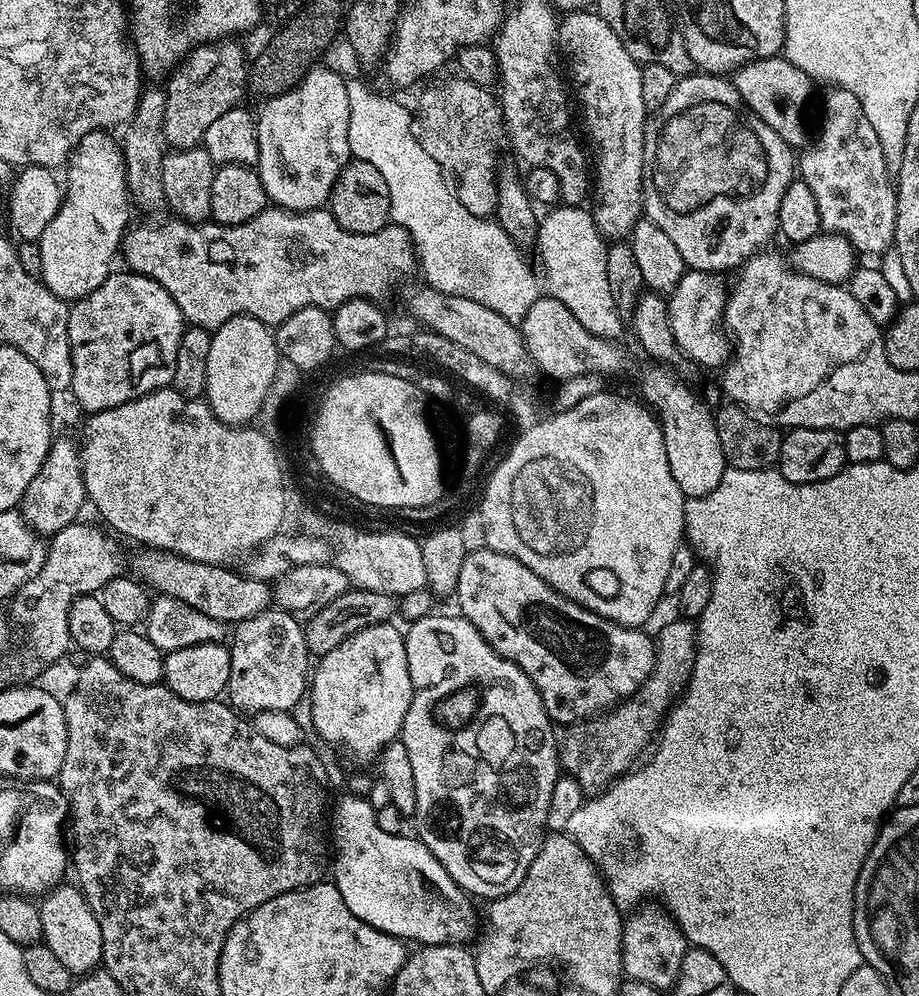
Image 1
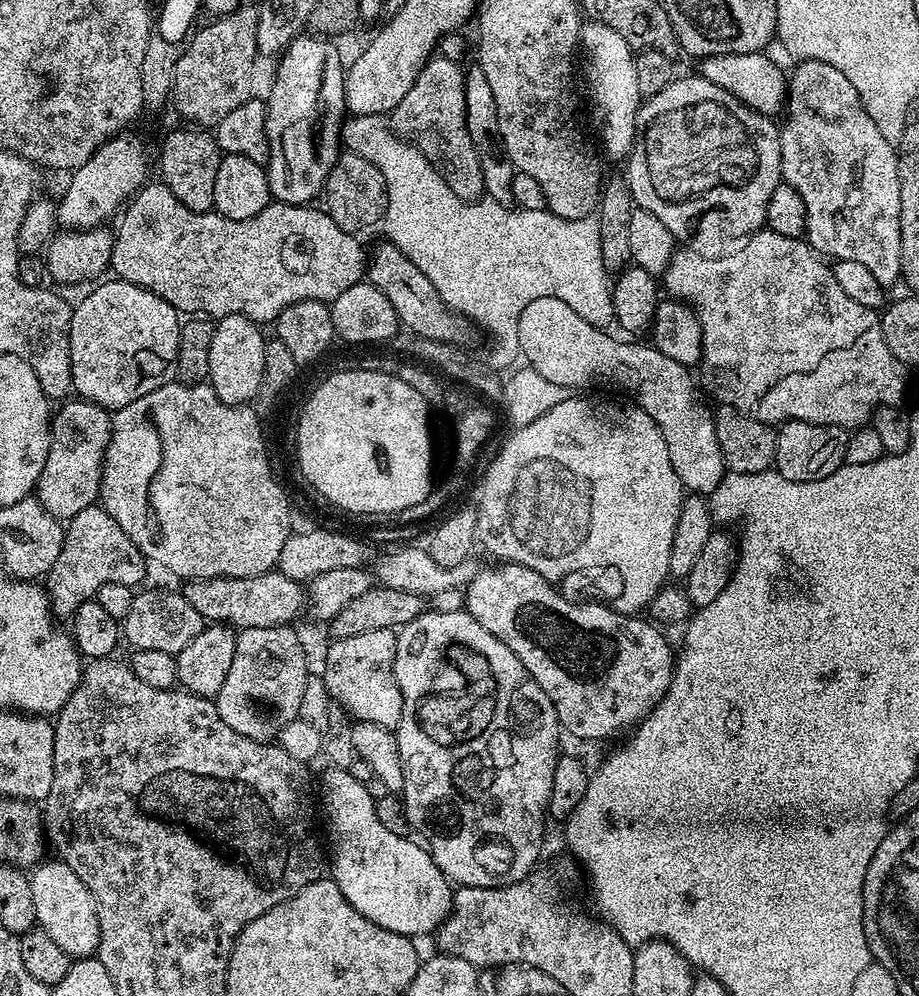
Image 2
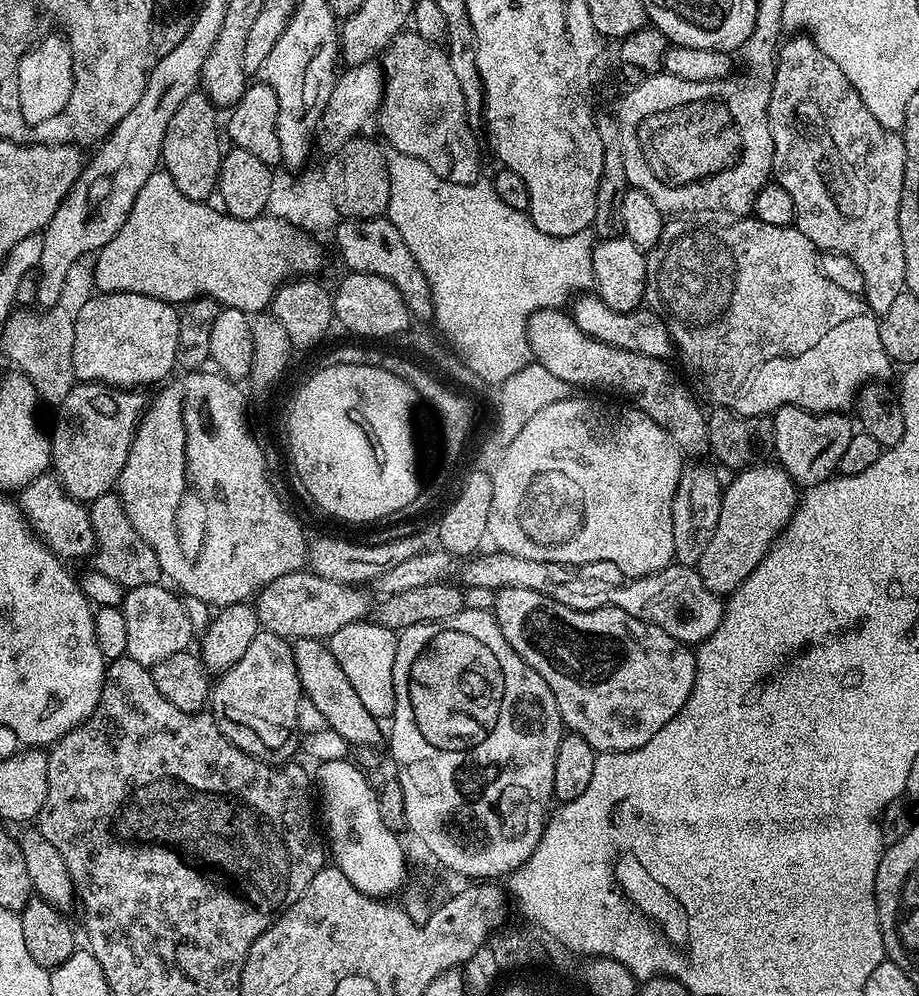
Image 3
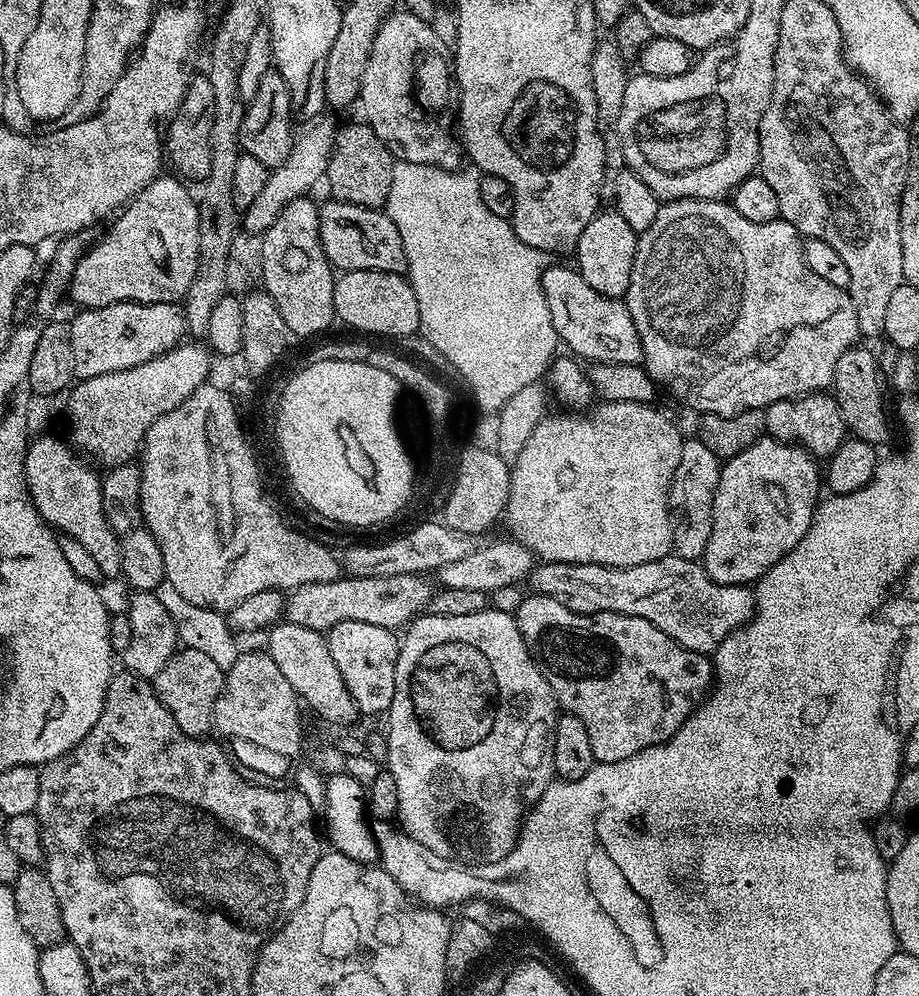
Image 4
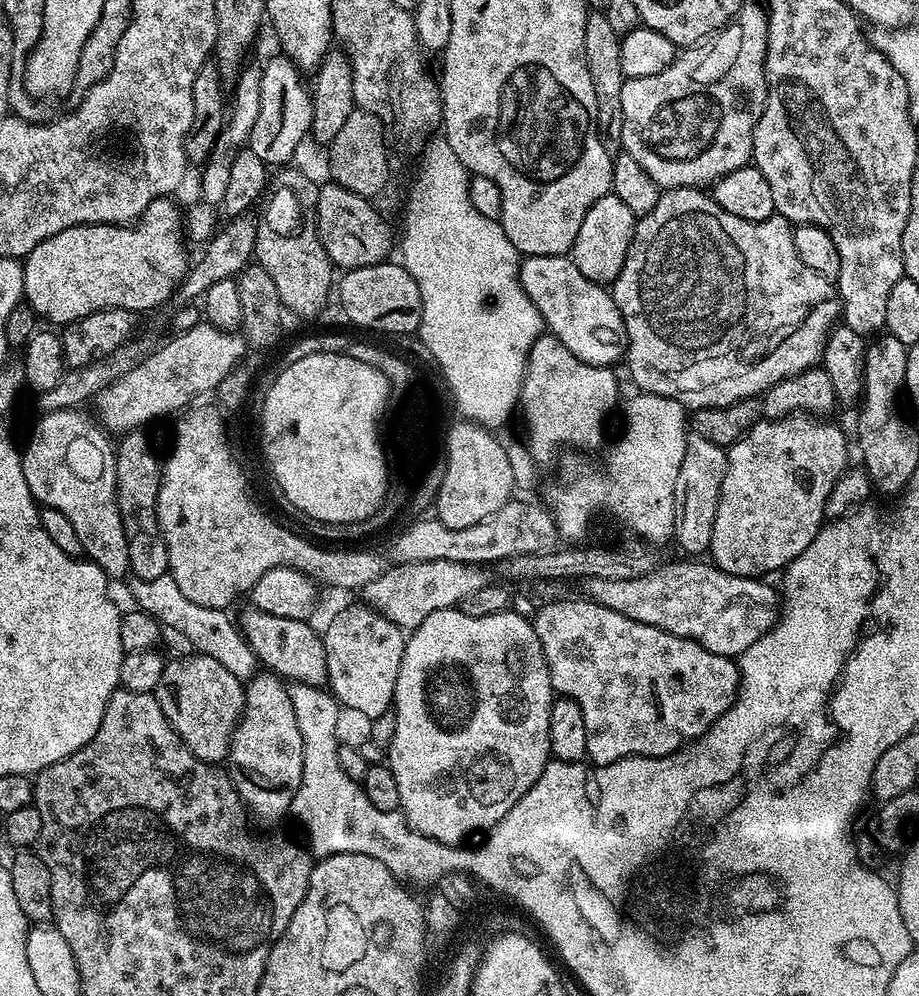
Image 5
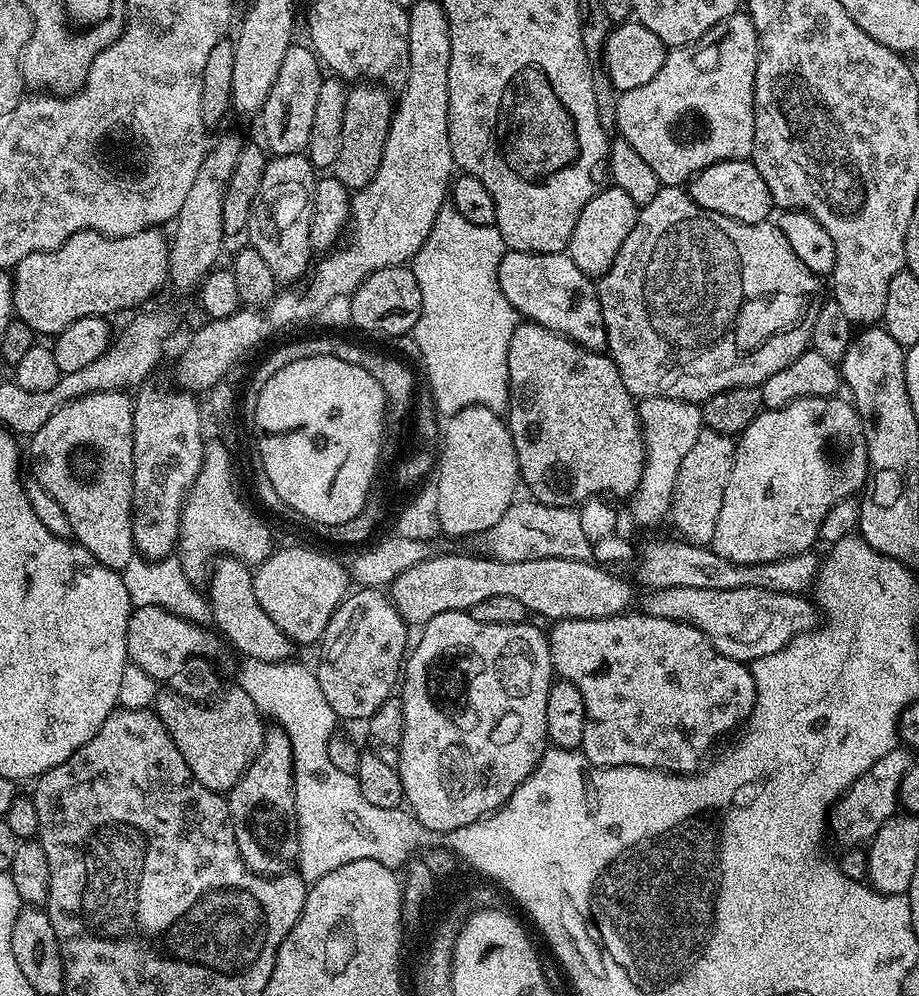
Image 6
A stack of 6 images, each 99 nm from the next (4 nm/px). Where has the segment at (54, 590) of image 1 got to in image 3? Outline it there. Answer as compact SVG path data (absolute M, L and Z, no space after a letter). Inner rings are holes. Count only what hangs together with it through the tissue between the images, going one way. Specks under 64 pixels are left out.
M115 491L102 494L97 500L91 501L88 513L96 531L95 571L106 574L106 578L118 582L125 590L161 583L160 563L154 550L142 539L138 530L134 530L120 497Z

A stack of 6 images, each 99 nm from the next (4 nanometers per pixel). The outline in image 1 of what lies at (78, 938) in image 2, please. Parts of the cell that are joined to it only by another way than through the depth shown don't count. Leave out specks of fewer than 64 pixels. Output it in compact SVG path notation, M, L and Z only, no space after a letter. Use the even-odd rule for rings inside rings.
M68 883L47 893L39 901L42 930L44 931L42 942L50 950L54 950L55 956L62 958L66 970L70 970L73 977L79 978L97 971L101 967L104 959L102 926L98 926L98 918L90 910L88 899L84 897L84 893L75 883Z

